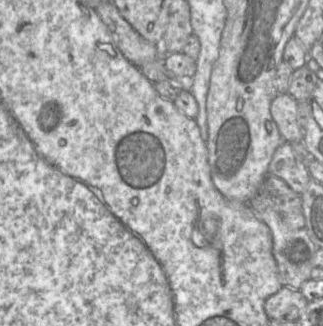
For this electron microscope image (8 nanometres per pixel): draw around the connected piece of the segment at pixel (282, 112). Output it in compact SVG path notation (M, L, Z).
M288 93L278 94L272 101L270 112L282 136L282 142L302 142L303 130L298 123L298 101Z

